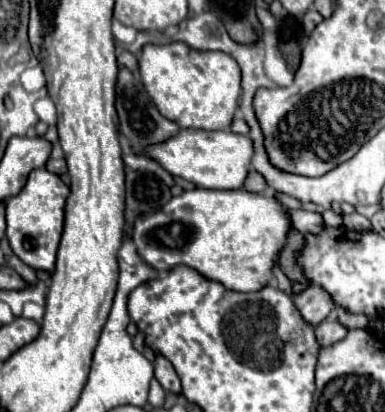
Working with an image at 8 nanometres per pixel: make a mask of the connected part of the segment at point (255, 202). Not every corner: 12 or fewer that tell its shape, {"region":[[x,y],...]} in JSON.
{"region":[[193,188],[139,216],[155,270],[257,292],[289,230],[277,198]]}

